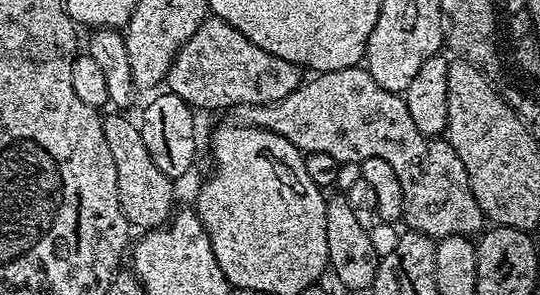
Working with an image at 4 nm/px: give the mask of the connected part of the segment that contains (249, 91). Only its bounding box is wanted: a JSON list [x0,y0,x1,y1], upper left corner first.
[165,16,300,111]

